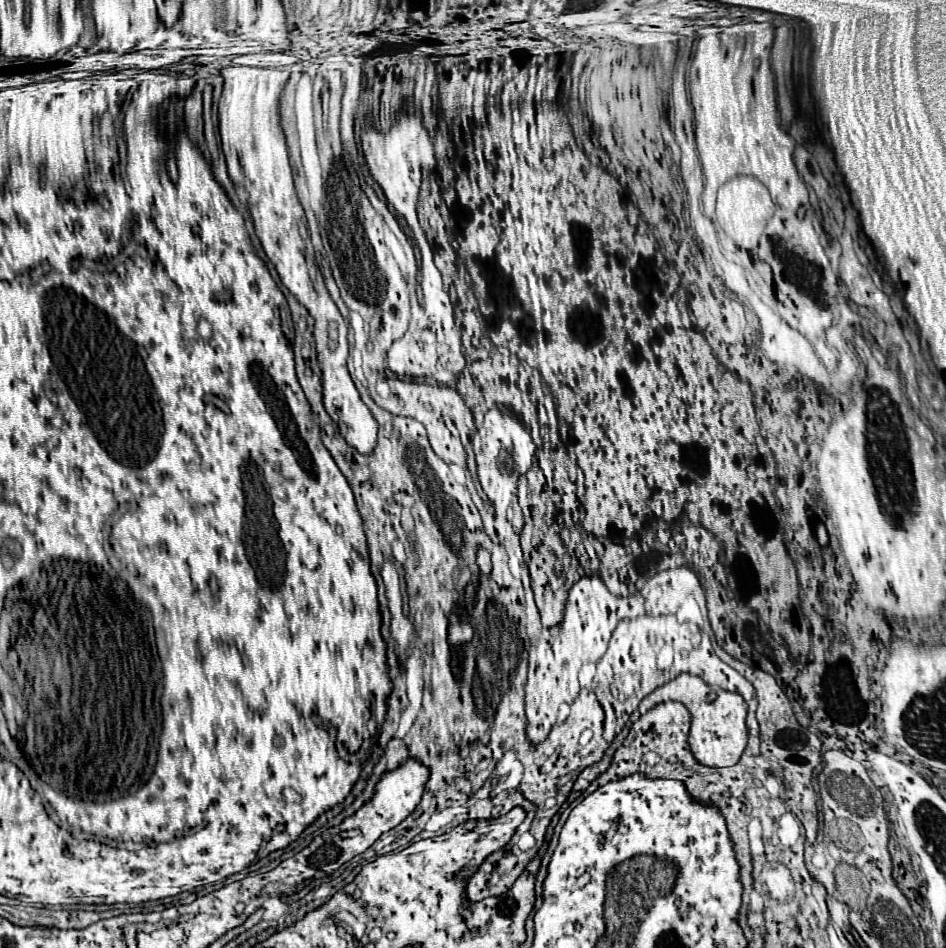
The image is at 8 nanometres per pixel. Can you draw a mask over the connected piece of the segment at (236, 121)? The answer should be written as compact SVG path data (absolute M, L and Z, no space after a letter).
M231 65L221 69L225 77L223 95L219 101L219 133L227 159L229 177L235 185L245 185L249 191L249 211L255 233L263 241L267 257L273 261L285 287L309 309L315 319L315 343L319 351L319 367L323 371L323 405L331 419L337 419L339 431L347 443L359 449L361 455L371 455L377 445L379 423L363 403L357 387L347 371L347 323L331 301L321 271L313 257L313 245L307 231L305 211L297 199L289 149L281 127L281 93L289 79L289 69L263 69Z

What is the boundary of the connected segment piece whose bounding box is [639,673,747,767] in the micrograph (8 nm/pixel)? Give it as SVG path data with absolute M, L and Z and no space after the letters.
M681 673L673 681L657 687L651 695L647 695L641 701L641 715L647 713L651 707L663 701L679 701L687 707L691 713L691 733L689 733L689 747L693 757L707 767L731 767L739 761L741 753L747 747L747 727L745 727L745 715L747 715L747 703L737 693L727 691L715 691L711 689L703 679Z

